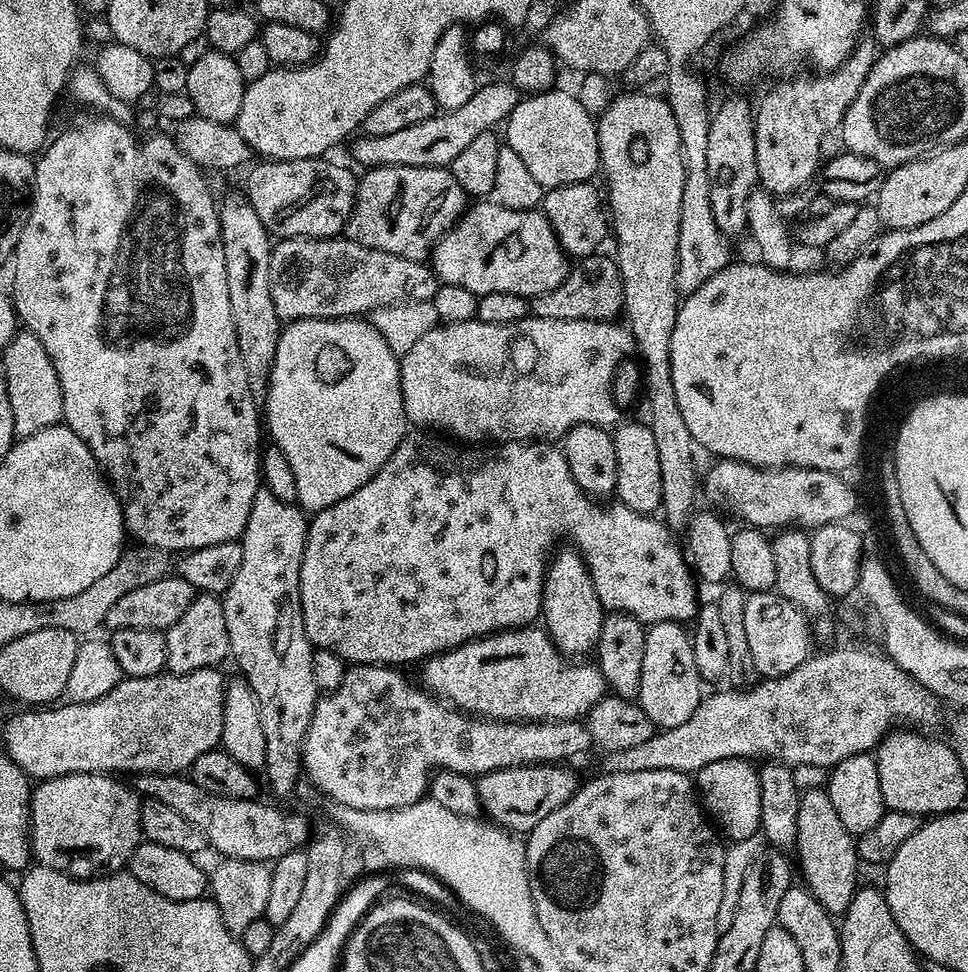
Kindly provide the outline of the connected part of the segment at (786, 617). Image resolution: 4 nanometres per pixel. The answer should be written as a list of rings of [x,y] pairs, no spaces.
[[[776,591],[753,592],[746,602],[746,639],[750,654],[754,657],[756,675],[773,680],[782,674],[790,674],[802,662],[813,655],[814,637],[807,618],[798,606],[786,602]]]

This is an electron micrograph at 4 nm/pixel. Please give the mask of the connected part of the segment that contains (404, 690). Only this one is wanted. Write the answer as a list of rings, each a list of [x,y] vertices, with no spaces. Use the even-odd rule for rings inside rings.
[[[358,664],[352,667],[349,667],[347,671],[345,671],[344,677],[342,678],[342,682],[337,686],[336,689],[332,692],[325,692],[323,695],[319,697],[316,701],[316,705],[314,706],[314,714],[310,718],[310,730],[306,730],[306,738],[304,739],[304,766],[302,769],[303,775],[305,777],[308,776],[312,779],[312,784],[317,788],[320,792],[325,792],[326,795],[329,796],[332,800],[337,800],[335,803],[339,805],[341,808],[353,808],[354,810],[398,810],[399,808],[405,808],[406,806],[410,806],[414,802],[418,802],[419,800],[425,799],[428,785],[432,779],[433,772],[457,772],[458,774],[462,774],[463,776],[470,776],[473,778],[479,778],[486,775],[487,772],[497,772],[500,768],[519,768],[521,764],[546,764],[549,762],[568,762],[568,759],[571,756],[576,756],[579,752],[584,752],[587,748],[591,749],[593,747],[592,735],[590,734],[590,730],[588,729],[587,723],[581,722],[580,720],[553,720],[551,722],[517,722],[515,720],[489,720],[487,718],[481,718],[475,714],[469,714],[467,712],[461,712],[451,706],[449,706],[445,701],[435,697],[431,692],[425,690],[419,683],[411,684],[410,681],[407,680],[406,677],[403,676],[403,671],[397,670],[392,666],[385,666],[383,664]]]

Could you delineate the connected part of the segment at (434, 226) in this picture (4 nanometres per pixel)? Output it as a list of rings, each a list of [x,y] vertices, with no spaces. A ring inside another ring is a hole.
[[[382,166],[369,168],[359,177],[356,205],[348,220],[346,236],[363,246],[396,254],[400,258],[427,261],[436,243],[455,228],[470,204],[468,193],[458,186],[458,178],[448,168],[419,168],[418,166]]]

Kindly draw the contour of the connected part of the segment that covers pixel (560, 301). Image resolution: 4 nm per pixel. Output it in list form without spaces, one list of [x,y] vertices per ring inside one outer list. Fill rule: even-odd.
[[[593,254],[577,259],[566,279],[554,286],[554,290],[531,297],[531,315],[546,319],[615,321],[624,311],[622,278],[615,259],[604,255]]]

